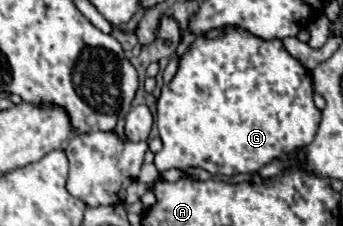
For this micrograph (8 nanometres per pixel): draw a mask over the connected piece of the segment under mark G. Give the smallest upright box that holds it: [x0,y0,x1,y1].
[154,27,320,175]

